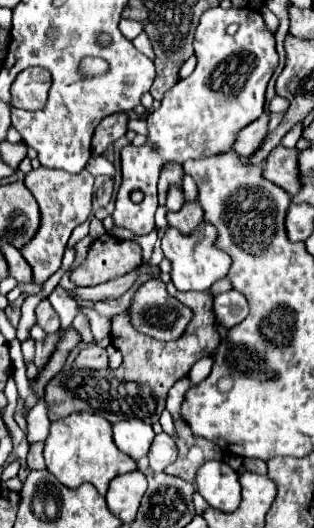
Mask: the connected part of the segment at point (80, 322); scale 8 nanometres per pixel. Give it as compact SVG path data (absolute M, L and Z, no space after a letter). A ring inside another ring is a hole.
M79 313L73 320L72 326L81 334L82 339L84 341L88 341L89 344L93 340L93 335L90 328L89 319L83 315L82 313Z

